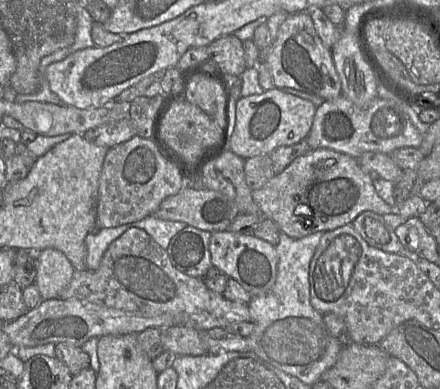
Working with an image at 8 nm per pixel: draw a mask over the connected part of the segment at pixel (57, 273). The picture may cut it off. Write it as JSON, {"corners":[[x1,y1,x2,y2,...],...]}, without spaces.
{"corners":[[47,248,38,254,35,285,43,300,57,299,69,285,75,272,67,257,59,250]]}

